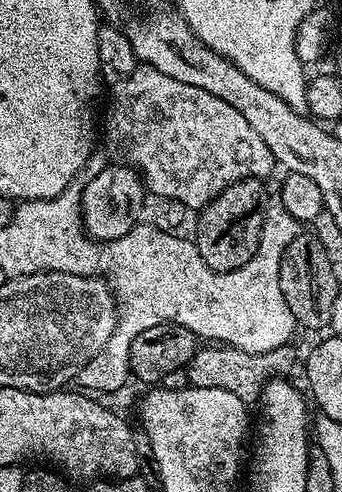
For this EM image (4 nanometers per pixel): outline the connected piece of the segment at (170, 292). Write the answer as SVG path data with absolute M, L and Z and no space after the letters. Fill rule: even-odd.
M270 206L266 210L264 215L264 225L262 226L262 234L260 235L260 241L258 242L258 250L254 254L254 258L250 258L250 262L246 262L246 266L242 266L238 270L233 272L215 272L210 270L210 266L206 266L206 262L202 262L202 254L198 254L195 243L191 239L180 240L179 235L171 232L163 232L158 230L150 222L137 223L135 228L131 228L128 232L128 238L124 242L117 242L117 240L94 240L91 236L87 236L86 242L78 242L78 248L80 248L80 258L76 258L80 262L78 270L80 270L80 276L92 276L92 270L108 270L107 274L112 274L110 278L118 278L115 282L118 282L117 297L126 296L123 292L126 292L122 286L132 286L132 300L125 302L118 312L118 319L116 321L116 332L110 338L110 342L106 342L106 346L99 352L94 358L90 358L90 362L86 362L86 366L80 371L78 377L78 384L81 389L87 390L92 394L100 394L96 392L116 392L123 386L127 380L130 380L130 365L132 362L132 347L134 346L134 338L138 338L138 334L142 334L142 330L150 330L150 326L158 326L159 324L177 324L178 326L186 326L191 332L197 334L203 334L203 332L236 332L236 340L234 340L234 346L238 350L246 350L250 354L266 354L266 350L278 350L282 345L289 343L293 338L292 331L297 331L298 325L294 314L290 314L290 306L286 306L286 298L282 298L282 286L278 282L278 270L280 269L280 263L282 262L282 254L286 250L286 246L290 246L290 242L294 237L299 236L302 231L301 221L296 220L289 214L286 209L279 206ZM138 240L144 240L146 246L138 246ZM94 260L104 260L102 266L96 266Z

